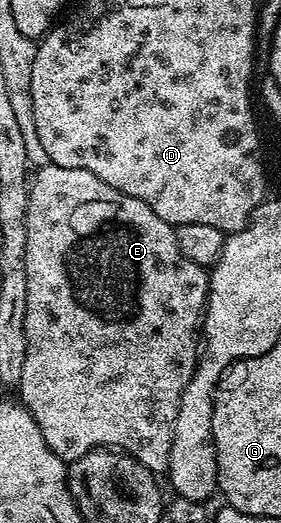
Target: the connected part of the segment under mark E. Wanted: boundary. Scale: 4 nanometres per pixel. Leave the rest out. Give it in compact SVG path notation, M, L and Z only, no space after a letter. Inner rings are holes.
M47 163L37 167L34 179L28 190L28 213L26 214L26 346L28 347L28 367L22 374L18 385L19 403L27 408L28 413L38 422L38 430L42 430L42 438L65 462L78 459L91 448L115 446L132 455L138 462L147 466L153 474L164 474L168 470L170 458L170 442L172 441L172 427L178 412L178 402L182 390L190 382L196 369L198 359L198 329L202 324L202 313L208 303L209 273L201 265L182 254L179 249L176 228L166 223L162 218L146 206L138 198L116 190L102 178L90 174L90 170L67 168L54 163ZM64 344L80 344L84 348L84 364L76 364L76 360L64 360ZM92 344L112 344L116 352L116 376L108 380L108 360L100 360L100 352L96 352L96 360L92 360ZM80 384L92 384L88 392L92 396L84 396L84 388Z

